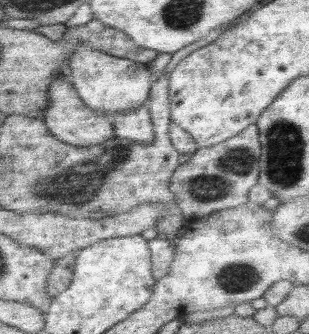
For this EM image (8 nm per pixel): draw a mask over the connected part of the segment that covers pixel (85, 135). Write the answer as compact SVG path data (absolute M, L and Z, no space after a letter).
M60 72L48 88L48 108L46 108L46 114L42 116L42 120L54 137L62 142L72 144L72 146L78 146L78 148L101 144L106 140L112 140L115 136L113 119L106 114L98 114L92 108L88 108L78 96L70 79L65 78L65 74Z

